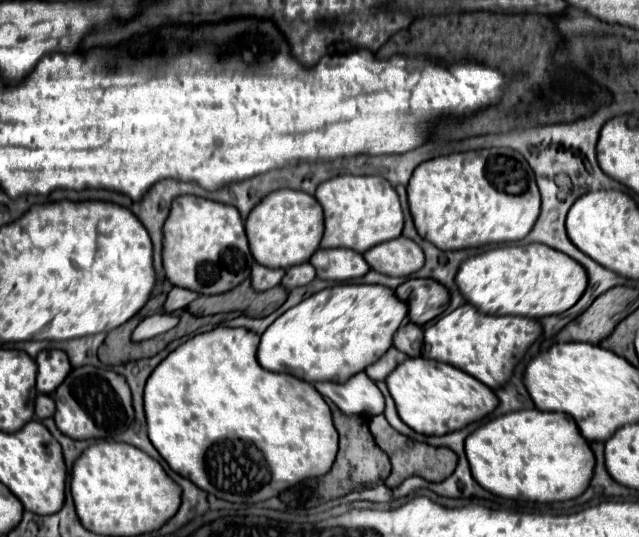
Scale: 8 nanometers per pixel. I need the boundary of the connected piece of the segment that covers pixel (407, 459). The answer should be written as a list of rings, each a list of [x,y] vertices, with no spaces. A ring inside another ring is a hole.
[[[382,414],[374,416],[370,420],[370,432],[372,432],[376,444],[390,456],[390,462],[392,462],[392,474],[386,478],[386,486],[388,488],[396,488],[402,480],[406,480],[408,476],[414,476],[414,474],[420,474],[422,478],[426,478],[430,482],[442,482],[456,468],[458,458],[456,458],[456,454],[450,448],[436,448],[436,446],[424,444],[424,442],[416,442],[412,438],[400,436],[398,432],[392,430],[392,426],[386,422],[386,418]],[[402,438],[404,438],[404,442],[402,442]]]

